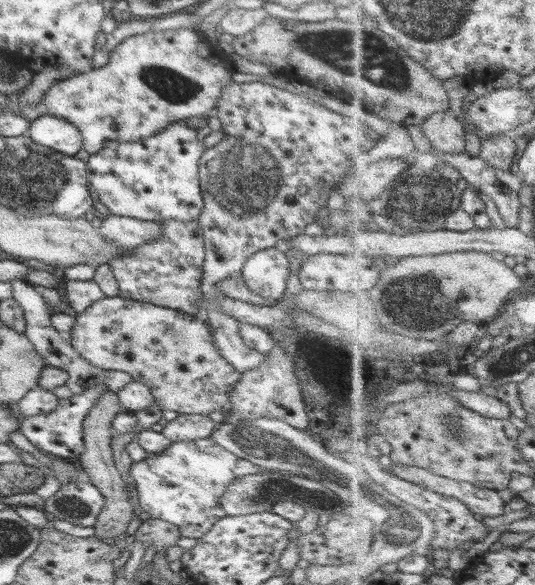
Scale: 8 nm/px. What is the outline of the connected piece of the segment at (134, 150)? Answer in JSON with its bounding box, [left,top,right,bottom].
[86,121,206,222]

